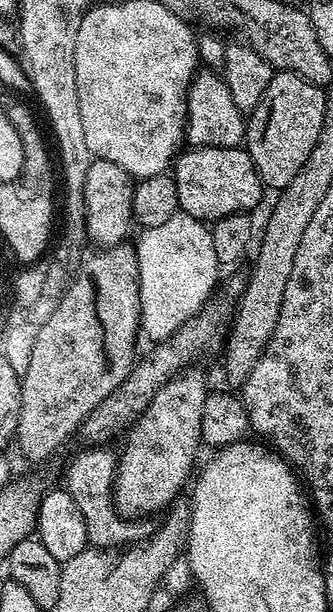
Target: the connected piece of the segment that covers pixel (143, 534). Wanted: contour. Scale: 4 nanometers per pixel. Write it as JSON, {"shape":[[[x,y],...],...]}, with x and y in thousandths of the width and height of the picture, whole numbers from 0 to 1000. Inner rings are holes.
{"shape":[[[264,729],[255,734],[204,758],[198,801],[210,814],[222,814],[234,833],[246,833],[246,846],[258,846],[267,891],[315,899],[369,899],[444,884],[471,866],[471,851],[456,846],[387,846],[363,840],[336,814],[336,789],[348,784],[354,760],[351,740],[336,740],[324,729]]]}

